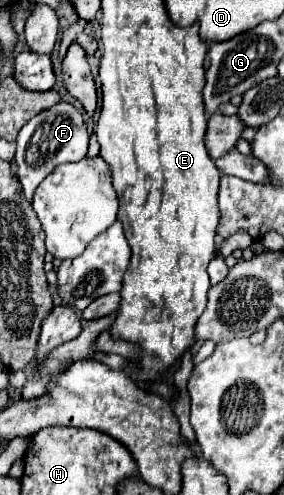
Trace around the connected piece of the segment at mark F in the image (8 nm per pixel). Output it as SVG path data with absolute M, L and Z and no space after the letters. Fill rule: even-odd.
M66 102L56 104L54 108L48 108L46 112L40 112L38 116L34 116L18 134L16 138L18 150L16 150L16 176L24 188L24 194L28 200L32 200L32 194L36 190L36 186L58 166L64 162L78 162L82 158L86 158L88 152L88 132L84 126L84 118L82 114ZM34 146L34 154L26 156L28 148Z

